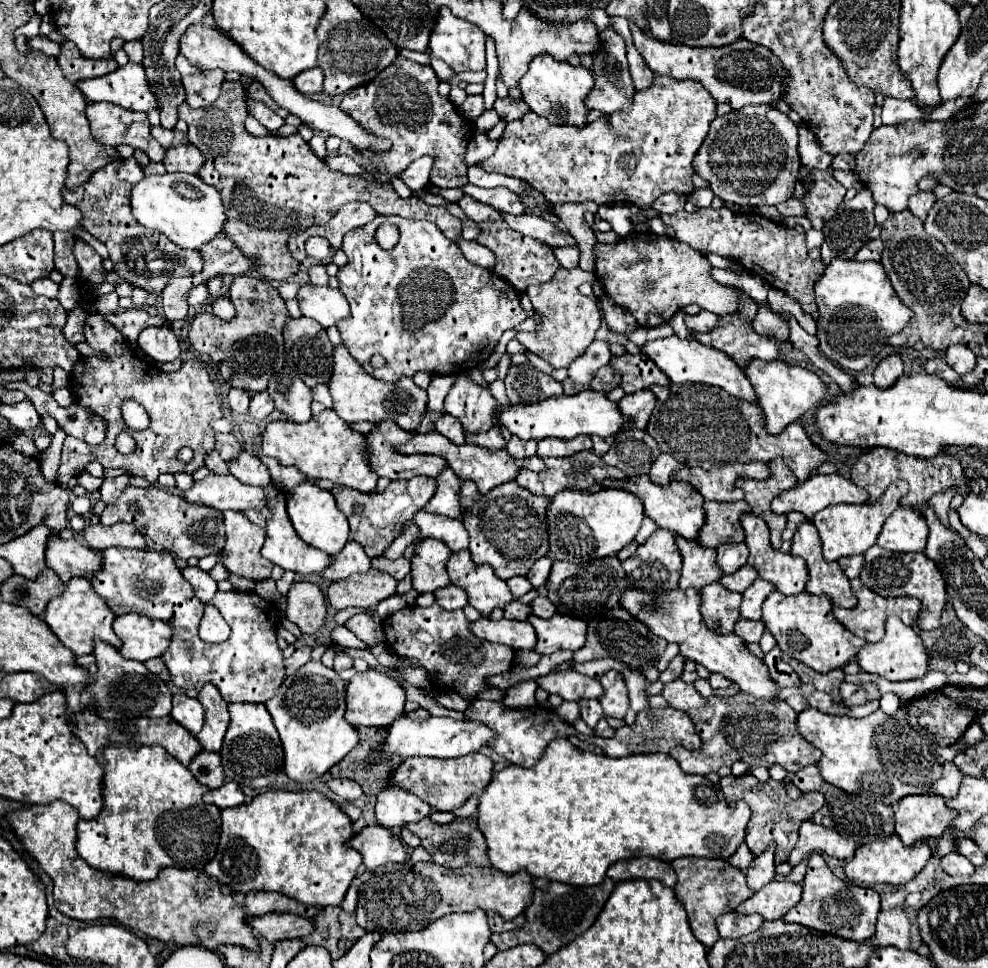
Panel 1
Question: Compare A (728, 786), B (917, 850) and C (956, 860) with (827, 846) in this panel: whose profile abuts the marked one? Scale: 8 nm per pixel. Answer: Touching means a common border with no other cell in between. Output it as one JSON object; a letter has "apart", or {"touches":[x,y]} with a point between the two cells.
{"A":{"touches":[797,833]},"B":{"touches":[853,854]},"C":"apart"}

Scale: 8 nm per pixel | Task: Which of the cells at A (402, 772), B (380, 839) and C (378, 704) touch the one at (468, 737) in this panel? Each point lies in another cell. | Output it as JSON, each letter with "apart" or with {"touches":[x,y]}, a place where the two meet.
{"A":{"touches":[440,757]},"B":"apart","C":{"touches":[395,719]}}

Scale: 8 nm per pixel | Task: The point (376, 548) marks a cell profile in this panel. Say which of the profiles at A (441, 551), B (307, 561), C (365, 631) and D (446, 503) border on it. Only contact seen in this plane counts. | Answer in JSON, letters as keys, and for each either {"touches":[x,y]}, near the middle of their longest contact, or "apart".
{"A":"apart","B":"apart","C":"apart","D":{"touches":[432,495]}}

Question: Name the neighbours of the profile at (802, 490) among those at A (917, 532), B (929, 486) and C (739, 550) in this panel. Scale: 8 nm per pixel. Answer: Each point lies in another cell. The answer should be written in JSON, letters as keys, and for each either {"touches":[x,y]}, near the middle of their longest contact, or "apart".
{"A":"apart","B":{"touches":[862,488]},"C":"apart"}

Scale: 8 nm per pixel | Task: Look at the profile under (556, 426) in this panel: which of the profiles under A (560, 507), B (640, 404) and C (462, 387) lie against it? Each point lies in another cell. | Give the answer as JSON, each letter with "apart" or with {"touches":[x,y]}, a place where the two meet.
{"A":"apart","B":{"touches":[624,414]},"C":{"touches":[494,415]}}

